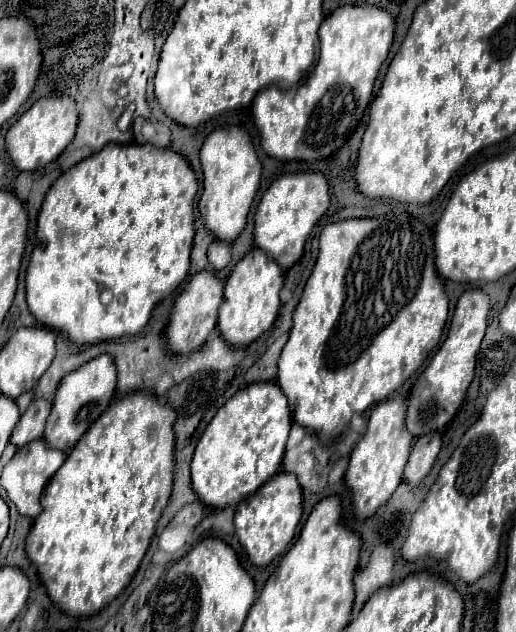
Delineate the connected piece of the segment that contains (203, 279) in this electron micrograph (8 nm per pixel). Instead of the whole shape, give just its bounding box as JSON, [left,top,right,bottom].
[166,270,224,354]

